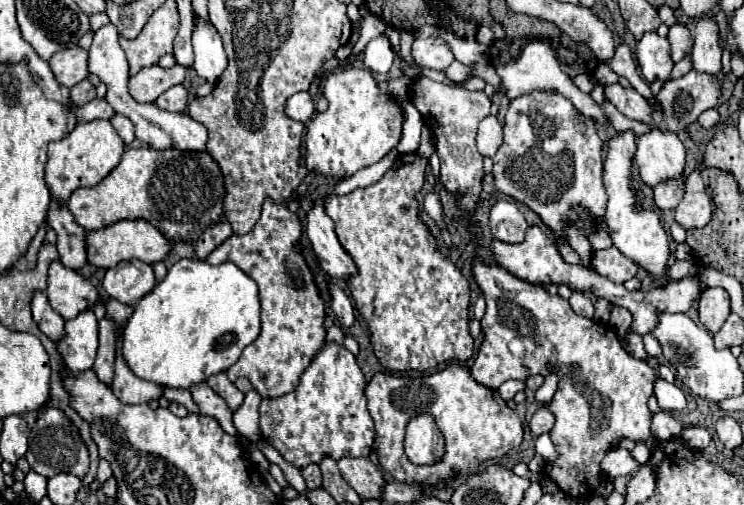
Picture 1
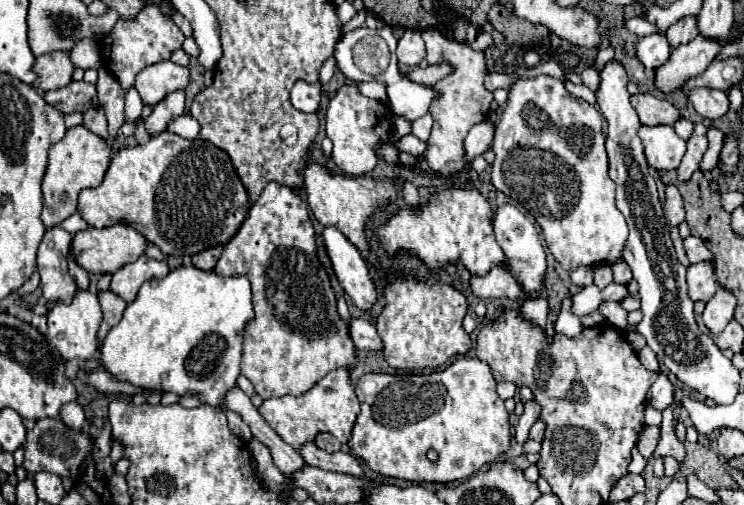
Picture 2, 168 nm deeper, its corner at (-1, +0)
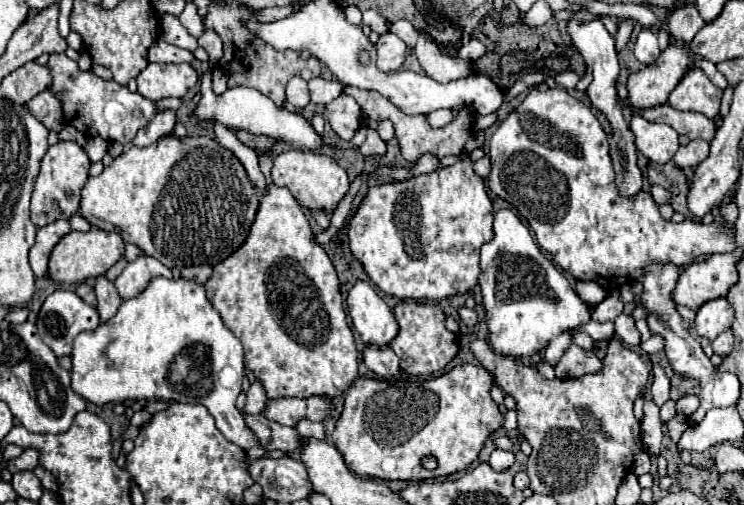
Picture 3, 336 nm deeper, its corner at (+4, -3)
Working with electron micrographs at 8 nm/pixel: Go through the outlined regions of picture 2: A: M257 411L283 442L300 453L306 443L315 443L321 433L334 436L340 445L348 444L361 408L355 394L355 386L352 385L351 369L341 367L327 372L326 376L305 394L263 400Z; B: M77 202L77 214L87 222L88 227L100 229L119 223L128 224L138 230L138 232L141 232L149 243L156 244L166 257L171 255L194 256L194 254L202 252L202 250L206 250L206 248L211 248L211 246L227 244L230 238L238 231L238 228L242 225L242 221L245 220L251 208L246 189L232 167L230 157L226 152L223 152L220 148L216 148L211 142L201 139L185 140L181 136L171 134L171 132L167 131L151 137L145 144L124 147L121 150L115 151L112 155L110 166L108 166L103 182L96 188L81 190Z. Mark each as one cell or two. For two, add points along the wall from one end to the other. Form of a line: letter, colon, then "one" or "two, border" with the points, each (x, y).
A: one
B: one

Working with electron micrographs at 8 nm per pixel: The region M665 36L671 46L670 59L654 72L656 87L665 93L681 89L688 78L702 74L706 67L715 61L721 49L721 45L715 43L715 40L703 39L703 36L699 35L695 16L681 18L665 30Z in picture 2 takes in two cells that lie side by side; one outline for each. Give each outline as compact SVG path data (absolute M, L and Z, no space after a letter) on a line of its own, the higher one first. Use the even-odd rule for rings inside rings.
M686 16L681 18L681 20L678 20L678 22L672 24L665 30L665 36L671 49L692 42L696 36L699 36L695 16Z
M700 35L688 44L671 49L668 62L654 72L656 87L665 93L681 89L688 78L702 74L715 61L720 49L715 40Z

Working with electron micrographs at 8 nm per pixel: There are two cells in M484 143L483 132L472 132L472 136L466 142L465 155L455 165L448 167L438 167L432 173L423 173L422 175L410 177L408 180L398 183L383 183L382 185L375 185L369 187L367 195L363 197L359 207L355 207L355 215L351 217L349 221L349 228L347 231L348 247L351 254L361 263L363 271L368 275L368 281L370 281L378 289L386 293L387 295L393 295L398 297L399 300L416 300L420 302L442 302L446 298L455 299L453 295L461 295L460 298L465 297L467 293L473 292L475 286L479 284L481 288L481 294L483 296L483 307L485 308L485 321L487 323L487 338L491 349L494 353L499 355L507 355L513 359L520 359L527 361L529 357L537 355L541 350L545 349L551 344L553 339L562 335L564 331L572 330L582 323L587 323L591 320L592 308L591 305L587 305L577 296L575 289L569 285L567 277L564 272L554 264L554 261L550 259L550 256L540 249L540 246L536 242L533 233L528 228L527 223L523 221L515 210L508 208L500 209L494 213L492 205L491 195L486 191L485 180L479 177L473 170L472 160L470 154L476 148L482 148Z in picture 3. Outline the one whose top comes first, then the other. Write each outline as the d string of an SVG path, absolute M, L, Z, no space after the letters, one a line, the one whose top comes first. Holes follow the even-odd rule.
M472 132L472 136L466 142L465 155L455 165L448 167L438 167L432 173L423 173L422 175L410 177L408 180L398 183L383 183L382 185L375 185L369 187L367 195L363 197L359 207L355 207L355 215L349 221L349 228L347 231L348 247L351 254L361 263L363 271L368 275L370 281L378 289L387 295L398 297L399 300L416 300L420 302L442 302L446 298L455 299L453 295L461 295L460 298L465 297L467 293L473 292L475 286L478 285L478 276L480 275L480 249L485 242L490 241L494 237L494 208L492 205L491 195L486 191L485 180L479 177L473 170L472 160L470 154L476 148L482 148L484 143L483 132Z
M515 210L494 213L494 237L480 249L478 284L483 296L487 338L499 355L527 361L564 331L591 320L592 308L577 296L564 272L540 249L533 233Z

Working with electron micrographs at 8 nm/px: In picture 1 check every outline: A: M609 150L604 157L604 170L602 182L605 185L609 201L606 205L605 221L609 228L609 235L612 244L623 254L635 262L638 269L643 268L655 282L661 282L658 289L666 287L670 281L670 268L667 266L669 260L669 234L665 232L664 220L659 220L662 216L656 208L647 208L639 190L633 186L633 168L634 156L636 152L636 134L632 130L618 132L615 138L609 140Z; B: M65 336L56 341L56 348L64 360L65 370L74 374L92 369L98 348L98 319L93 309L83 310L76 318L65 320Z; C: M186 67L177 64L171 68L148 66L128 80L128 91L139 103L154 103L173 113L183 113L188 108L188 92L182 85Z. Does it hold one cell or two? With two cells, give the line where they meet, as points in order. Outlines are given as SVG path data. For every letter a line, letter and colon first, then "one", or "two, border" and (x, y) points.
A: one
B: one
C: two, border (181, 85), (175, 84), (167, 88), (154, 102)

